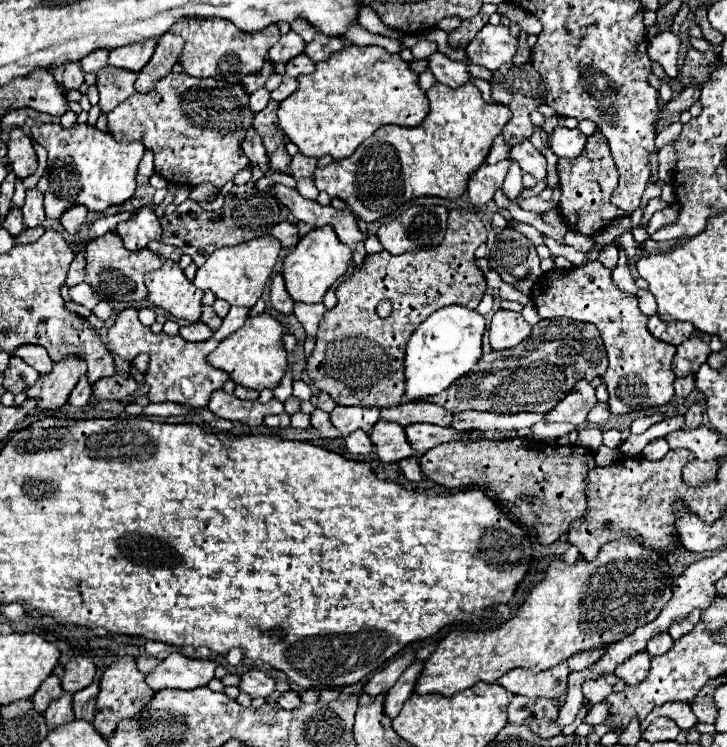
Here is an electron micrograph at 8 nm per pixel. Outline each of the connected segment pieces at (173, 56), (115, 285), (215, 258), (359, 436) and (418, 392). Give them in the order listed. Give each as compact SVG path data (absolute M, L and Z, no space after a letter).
M165 32L163 36L159 36L157 48L155 48L151 60L139 72L139 78L135 82L135 90L137 92L149 92L153 88L155 80L169 74L173 64L177 62L177 58L181 54L181 48L183 48L183 38L181 36L177 36L173 32Z
M107 232L99 238L93 238L85 246L85 282L93 288L93 292L99 294L101 300L107 302L137 302L147 298L147 288L143 284L143 276L151 270L161 268L161 258L155 256L149 248L143 248L139 252L131 252L123 248L123 240L119 240L117 232Z
M271 234L231 246L231 248L217 248L207 258L207 262L197 270L193 284L201 290L211 290L217 298L227 300L231 306L251 308L263 294L263 288L273 272L279 252L281 252L281 244Z
M355 430L351 436L347 436L345 444L351 454L369 454L373 448L367 432L363 432L363 430Z
M447 306L433 312L411 336L405 352L407 398L419 400L443 392L451 382L467 374L481 358L481 340L485 332L485 318L477 310L463 306Z

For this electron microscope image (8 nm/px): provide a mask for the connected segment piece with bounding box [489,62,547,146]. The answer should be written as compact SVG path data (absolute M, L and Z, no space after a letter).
M503 64L503 68L499 68L499 72L491 72L491 96L495 102L505 104L511 110L511 120L509 124L503 128L503 140L507 146L515 146L521 144L523 140L527 140L533 134L533 124L529 120L529 114L533 110L537 110L537 106L541 106L541 102L545 100L545 84L539 76L539 72L531 66L531 64Z

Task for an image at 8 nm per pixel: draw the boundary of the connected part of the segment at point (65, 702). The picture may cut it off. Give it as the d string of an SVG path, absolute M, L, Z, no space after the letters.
M63 692L63 696L61 696L59 700L53 700L53 702L49 704L49 708L47 708L45 714L43 714L49 730L53 730L53 728L57 728L57 726L61 726L61 724L65 724L65 722L71 722L71 720L75 718L71 700L73 700L73 694Z

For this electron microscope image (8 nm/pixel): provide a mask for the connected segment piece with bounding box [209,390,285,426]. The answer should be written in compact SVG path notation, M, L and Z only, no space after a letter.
M215 390L211 394L209 410L227 420L237 420L249 426L259 426L267 414L281 414L285 408L277 398L271 398L267 404L261 402L249 402L249 400L239 400L235 394L227 394L223 390Z

